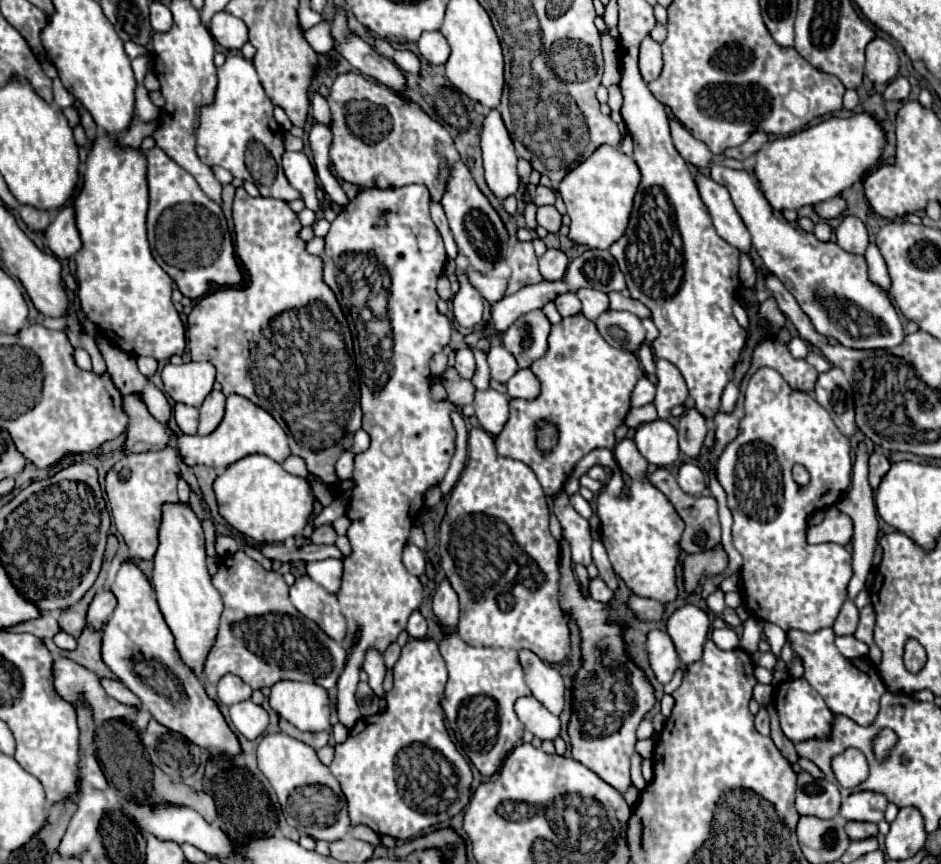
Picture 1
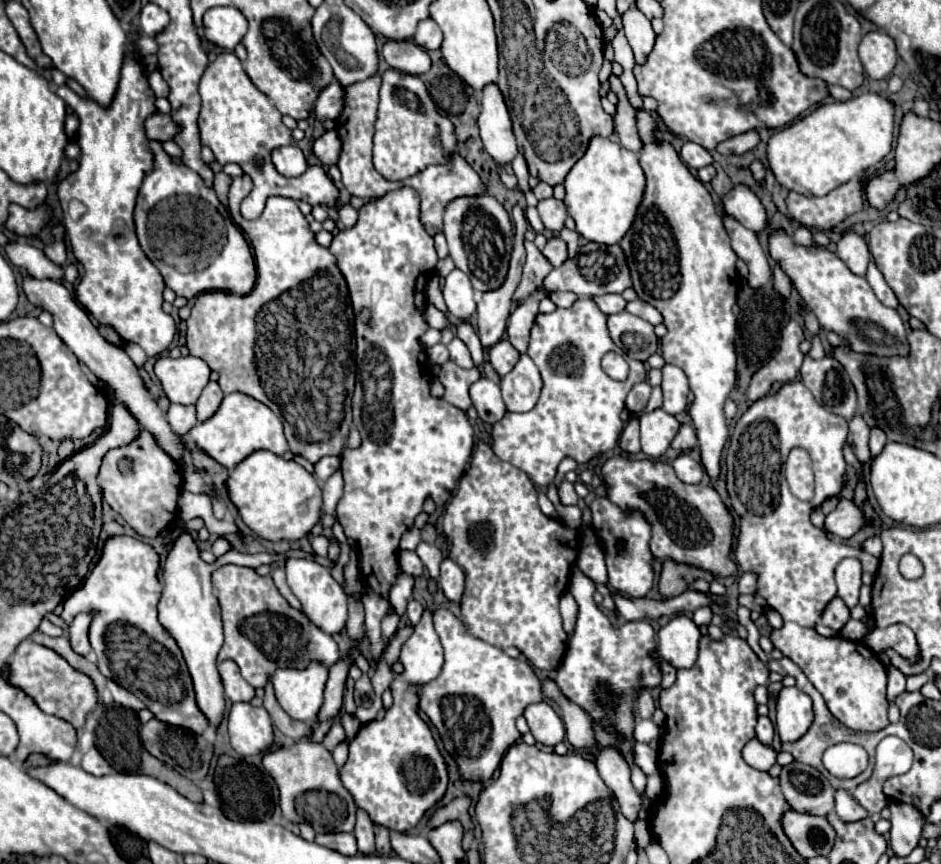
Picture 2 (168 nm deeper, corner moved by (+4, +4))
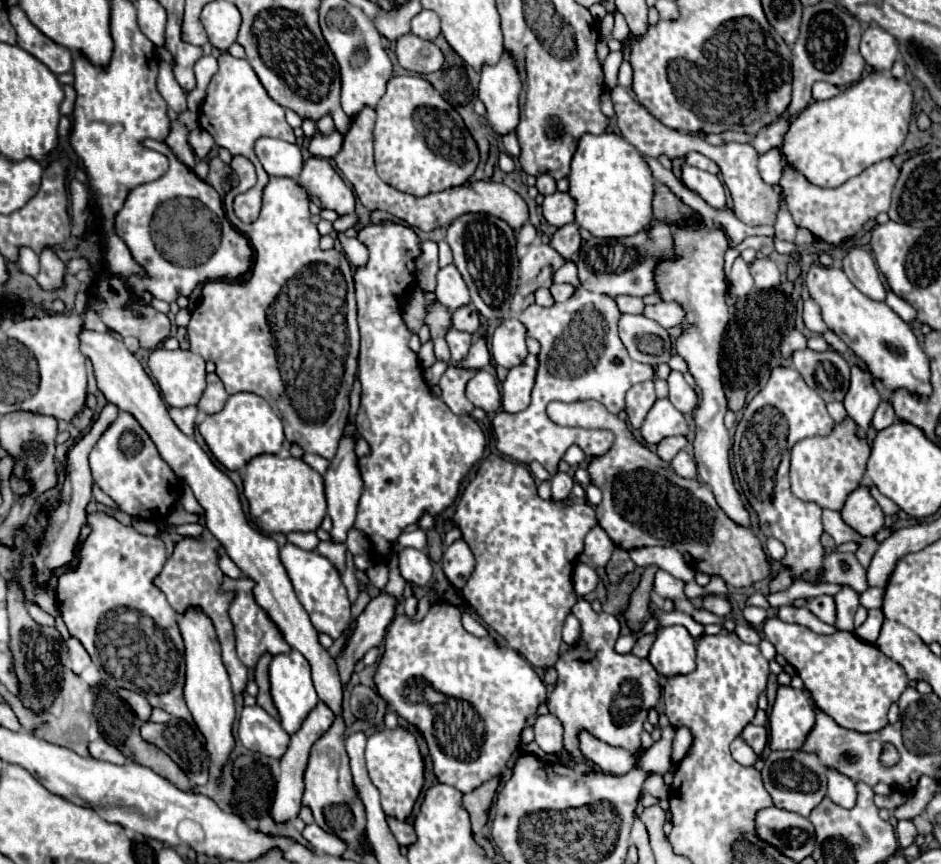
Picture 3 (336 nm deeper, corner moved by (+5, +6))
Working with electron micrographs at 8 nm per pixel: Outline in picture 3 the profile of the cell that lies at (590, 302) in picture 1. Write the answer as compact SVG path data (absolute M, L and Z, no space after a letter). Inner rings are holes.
M620 295L620 297L616 297L616 303L618 303L620 313L636 313L636 315L642 315L642 311L644 311L644 301L640 297Z

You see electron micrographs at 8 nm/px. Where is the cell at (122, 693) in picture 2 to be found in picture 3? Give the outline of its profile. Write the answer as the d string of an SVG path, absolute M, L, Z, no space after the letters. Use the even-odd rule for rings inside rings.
M118 689L118 695L128 701L128 705L132 707L132 711L136 713L136 717L140 721L148 721L150 719L150 713L152 713L152 705L146 701L146 697L142 693L136 693L136 691L126 691L126 689Z

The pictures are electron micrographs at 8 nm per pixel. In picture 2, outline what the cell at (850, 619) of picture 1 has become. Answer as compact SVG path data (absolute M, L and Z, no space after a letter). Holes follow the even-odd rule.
M835 597L829 607L823 611L823 617L821 617L821 623L831 627L833 631L841 631L843 625L851 619L849 615L849 607L845 605L845 601L841 597Z

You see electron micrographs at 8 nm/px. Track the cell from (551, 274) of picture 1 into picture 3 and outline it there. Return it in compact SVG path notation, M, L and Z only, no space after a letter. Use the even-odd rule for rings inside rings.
M568 223L568 225L560 227L560 229L554 233L550 245L552 245L564 259L572 259L574 253L580 249L580 241L582 241L582 239L580 239L580 233L578 233L578 225L576 225L576 223Z

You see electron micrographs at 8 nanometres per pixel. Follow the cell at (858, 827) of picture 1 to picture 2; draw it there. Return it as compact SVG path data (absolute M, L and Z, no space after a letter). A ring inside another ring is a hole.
M847 791L835 793L835 813L845 823L853 823L853 821L861 821L861 819L869 817L869 813Z

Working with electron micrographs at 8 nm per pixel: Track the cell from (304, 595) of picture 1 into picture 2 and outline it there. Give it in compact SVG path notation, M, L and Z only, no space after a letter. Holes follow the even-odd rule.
M287 559L285 571L287 571L287 585L291 587L293 595L301 601L301 609L309 615L309 619L329 635L341 633L347 621L347 595L343 593L341 585L331 577L331 571L307 559Z

